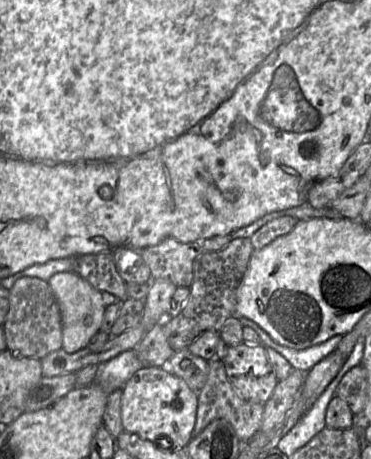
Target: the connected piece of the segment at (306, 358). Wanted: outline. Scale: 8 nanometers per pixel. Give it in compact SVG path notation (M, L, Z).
M238 316L238 319L243 326L252 328L259 335L264 345L276 350L288 360L294 369L297 369L304 374L315 364L334 352L338 343L343 338L343 335L335 335L320 344L305 349L294 349L275 342L268 333L254 321L243 316Z

